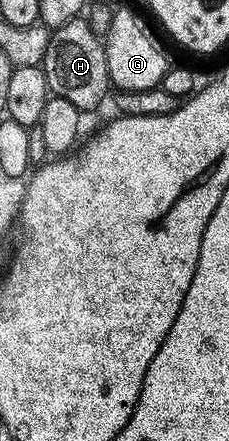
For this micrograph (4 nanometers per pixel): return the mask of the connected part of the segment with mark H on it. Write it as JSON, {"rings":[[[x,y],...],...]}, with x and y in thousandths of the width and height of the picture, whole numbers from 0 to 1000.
{"rings":[[[358,36],[231,61],[179,152],[223,215],[332,236],[362,254],[419,247],[459,227],[463,211],[489,204],[459,93]]]}

